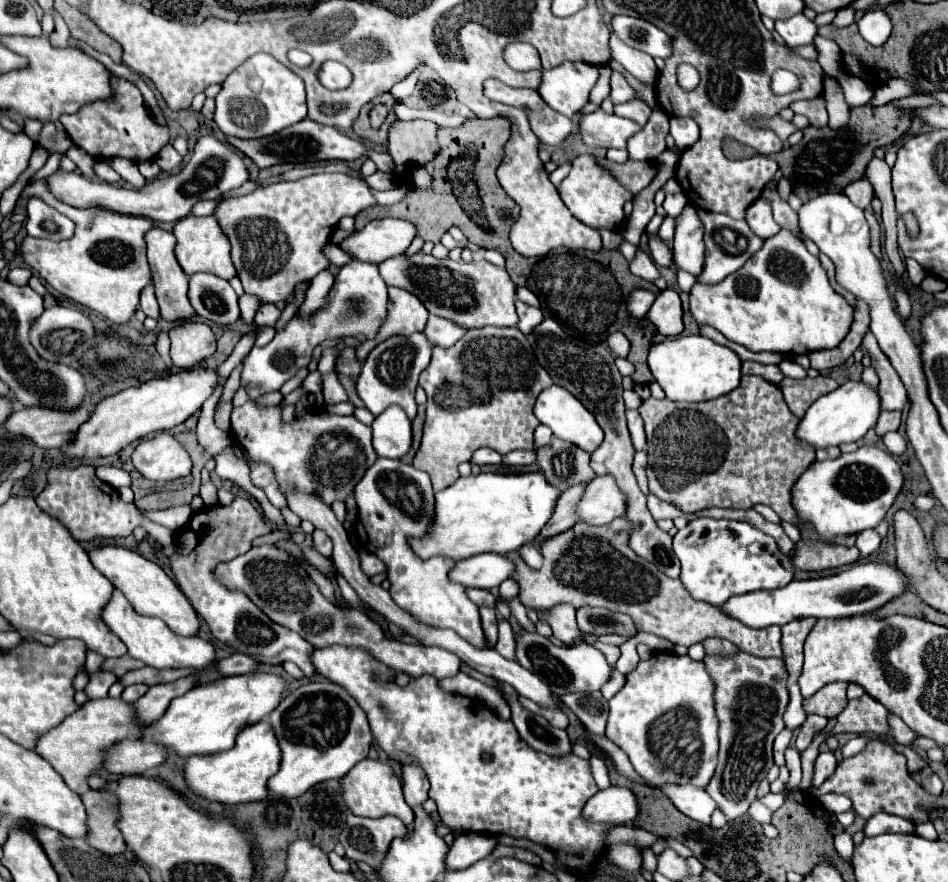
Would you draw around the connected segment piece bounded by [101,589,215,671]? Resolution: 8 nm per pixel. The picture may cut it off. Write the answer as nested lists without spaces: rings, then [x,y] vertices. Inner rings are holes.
[[[113,589],[109,603],[103,607],[101,613],[103,623],[127,645],[129,655],[135,659],[141,659],[145,665],[161,669],[161,667],[175,667],[175,669],[185,669],[185,667],[195,667],[197,671],[207,669],[215,661],[215,651],[211,643],[199,639],[199,637],[181,637],[161,621],[153,617],[143,617],[135,613],[131,603],[125,599],[125,595],[119,589]]]

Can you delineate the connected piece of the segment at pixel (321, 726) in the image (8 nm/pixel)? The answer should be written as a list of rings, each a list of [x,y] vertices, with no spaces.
[[[325,679],[291,691],[269,719],[283,751],[281,769],[269,779],[269,791],[279,797],[299,797],[317,781],[345,777],[371,749],[371,729],[365,711],[343,687]]]

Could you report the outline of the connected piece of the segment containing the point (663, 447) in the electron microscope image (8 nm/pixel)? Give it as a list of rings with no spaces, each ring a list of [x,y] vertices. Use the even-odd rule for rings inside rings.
[[[743,375],[737,389],[717,399],[701,403],[677,403],[671,399],[659,401],[649,397],[639,407],[639,413],[645,421],[647,433],[645,451],[649,455],[649,491],[655,497],[675,505],[685,513],[695,513],[707,507],[751,509],[755,503],[763,503],[769,505],[781,517],[781,521],[797,525],[803,539],[817,541],[813,529],[803,525],[791,507],[791,487],[797,477],[815,461],[815,449],[795,435],[799,419],[789,411],[777,385],[765,381],[759,375]]]

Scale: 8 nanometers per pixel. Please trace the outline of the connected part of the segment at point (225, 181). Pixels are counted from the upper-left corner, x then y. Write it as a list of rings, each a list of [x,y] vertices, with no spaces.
[[[205,135],[197,141],[193,157],[183,165],[179,173],[163,175],[149,181],[143,189],[125,189],[109,183],[101,183],[77,173],[57,171],[47,177],[49,191],[63,203],[73,207],[103,207],[109,211],[125,213],[125,215],[141,215],[161,223],[175,223],[191,213],[191,207],[201,199],[217,199],[245,181],[249,181],[249,171],[245,167],[245,155],[227,141],[219,141],[213,135]]]

